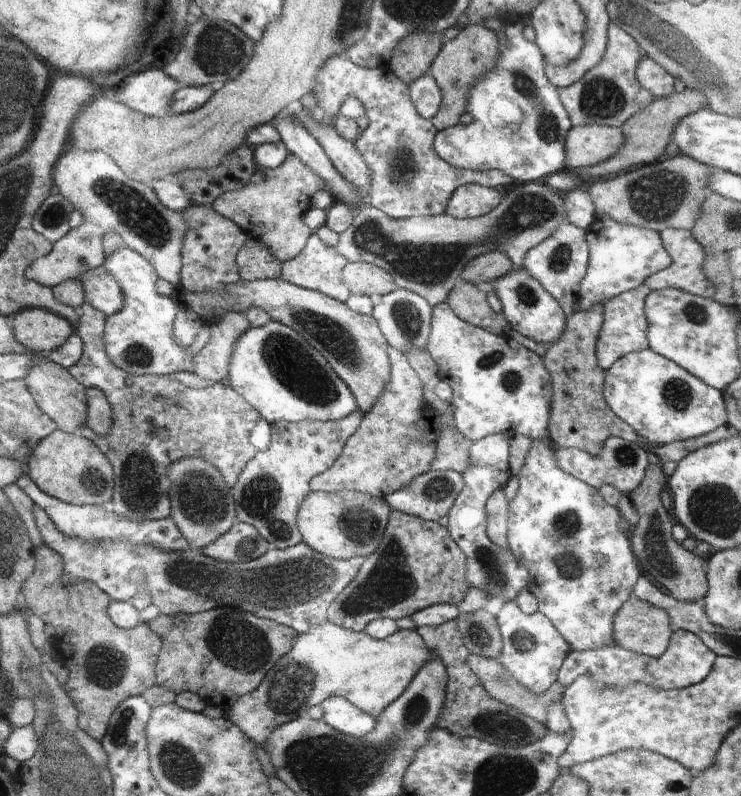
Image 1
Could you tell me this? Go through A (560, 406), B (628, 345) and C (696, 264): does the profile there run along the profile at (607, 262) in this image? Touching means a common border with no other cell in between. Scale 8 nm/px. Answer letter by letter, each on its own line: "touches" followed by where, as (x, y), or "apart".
A: touches (591, 307)
B: touches (621, 292)
C: touches (666, 252)

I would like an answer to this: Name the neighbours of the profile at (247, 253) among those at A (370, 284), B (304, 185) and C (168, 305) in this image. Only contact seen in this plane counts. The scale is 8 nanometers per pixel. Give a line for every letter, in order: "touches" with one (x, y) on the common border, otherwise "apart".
A: apart
B: touches (266, 246)
C: apart

